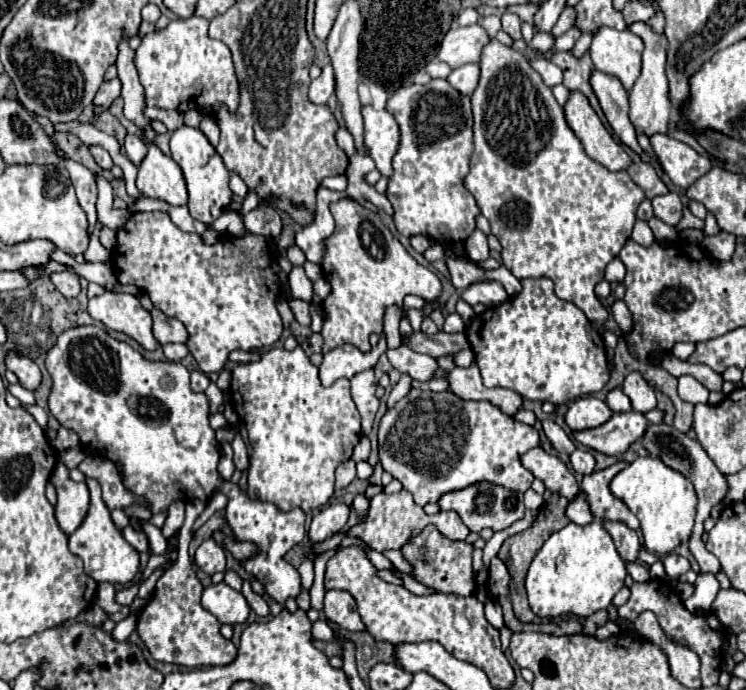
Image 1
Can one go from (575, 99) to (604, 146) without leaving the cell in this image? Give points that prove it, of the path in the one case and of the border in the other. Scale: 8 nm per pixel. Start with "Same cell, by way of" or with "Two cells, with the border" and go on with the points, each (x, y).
Same cell, by way of (586, 133)

